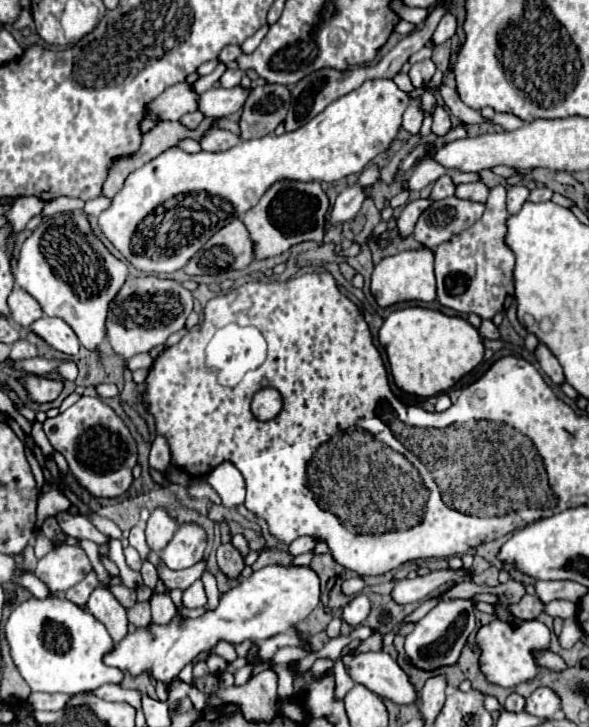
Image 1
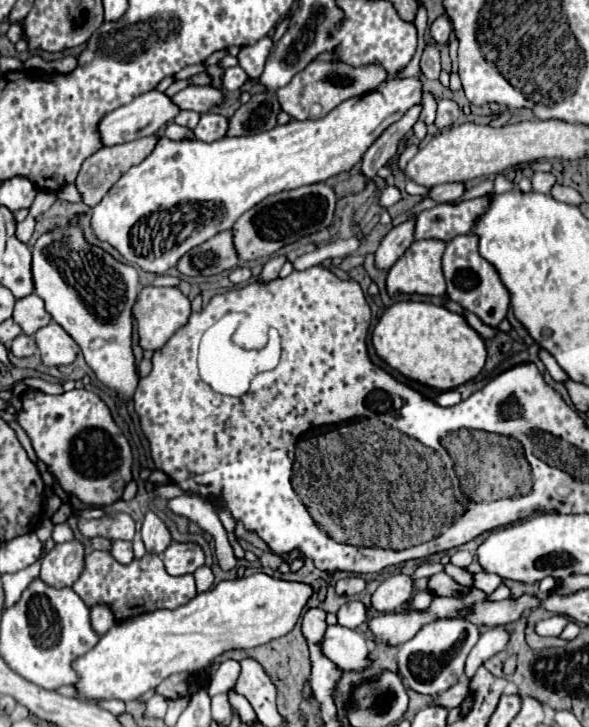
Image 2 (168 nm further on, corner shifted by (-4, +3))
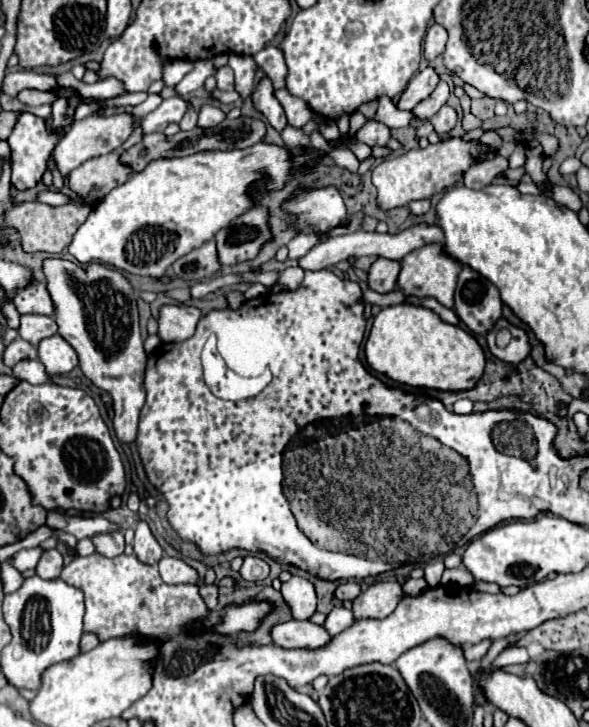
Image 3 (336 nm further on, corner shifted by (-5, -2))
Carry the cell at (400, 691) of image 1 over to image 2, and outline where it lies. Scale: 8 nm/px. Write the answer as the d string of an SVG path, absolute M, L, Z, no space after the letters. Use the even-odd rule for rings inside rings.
M339 624L327 628L323 638L323 652L345 672L363 672L373 664L369 658L371 650L367 646L367 640L357 630L343 628Z

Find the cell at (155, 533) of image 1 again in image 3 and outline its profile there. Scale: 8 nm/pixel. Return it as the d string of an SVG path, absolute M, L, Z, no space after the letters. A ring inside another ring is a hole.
M146 521L138 523L132 547L134 547L136 557L146 565L156 565L162 559L162 547L154 539L154 535L150 533L150 527Z

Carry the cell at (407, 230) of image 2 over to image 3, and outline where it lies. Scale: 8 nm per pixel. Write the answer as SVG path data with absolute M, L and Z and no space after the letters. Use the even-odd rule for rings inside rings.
M380 257L368 271L368 287L376 293L390 293L396 289L398 273L400 273L398 261L388 261Z

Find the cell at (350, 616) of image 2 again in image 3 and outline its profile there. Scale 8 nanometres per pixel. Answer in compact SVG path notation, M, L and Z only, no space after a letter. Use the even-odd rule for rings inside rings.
M334 607L328 615L326 615L326 621L324 621L324 629L330 633L330 635L336 635L336 633L342 633L344 629L348 629L348 625L354 623L354 617L352 617L352 611L350 609L344 609L344 607Z

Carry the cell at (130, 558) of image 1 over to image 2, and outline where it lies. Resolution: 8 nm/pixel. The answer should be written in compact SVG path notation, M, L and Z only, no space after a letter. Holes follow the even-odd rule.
M117 540L117 542L113 542L113 546L111 546L111 556L117 560L117 562L121 562L121 564L131 564L133 562L133 546L131 546L131 542L125 542L125 540Z

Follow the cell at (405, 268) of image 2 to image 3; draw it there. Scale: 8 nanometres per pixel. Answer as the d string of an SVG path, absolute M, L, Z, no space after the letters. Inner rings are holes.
M438 243L424 245L420 249L410 251L400 265L402 265L402 269L398 275L398 287L402 289L402 293L416 295L416 297L434 297L444 307L448 307L448 309L454 307L454 289L456 289L458 273L462 267L456 265L456 261L452 261L452 257L444 257L444 253L440 253Z

